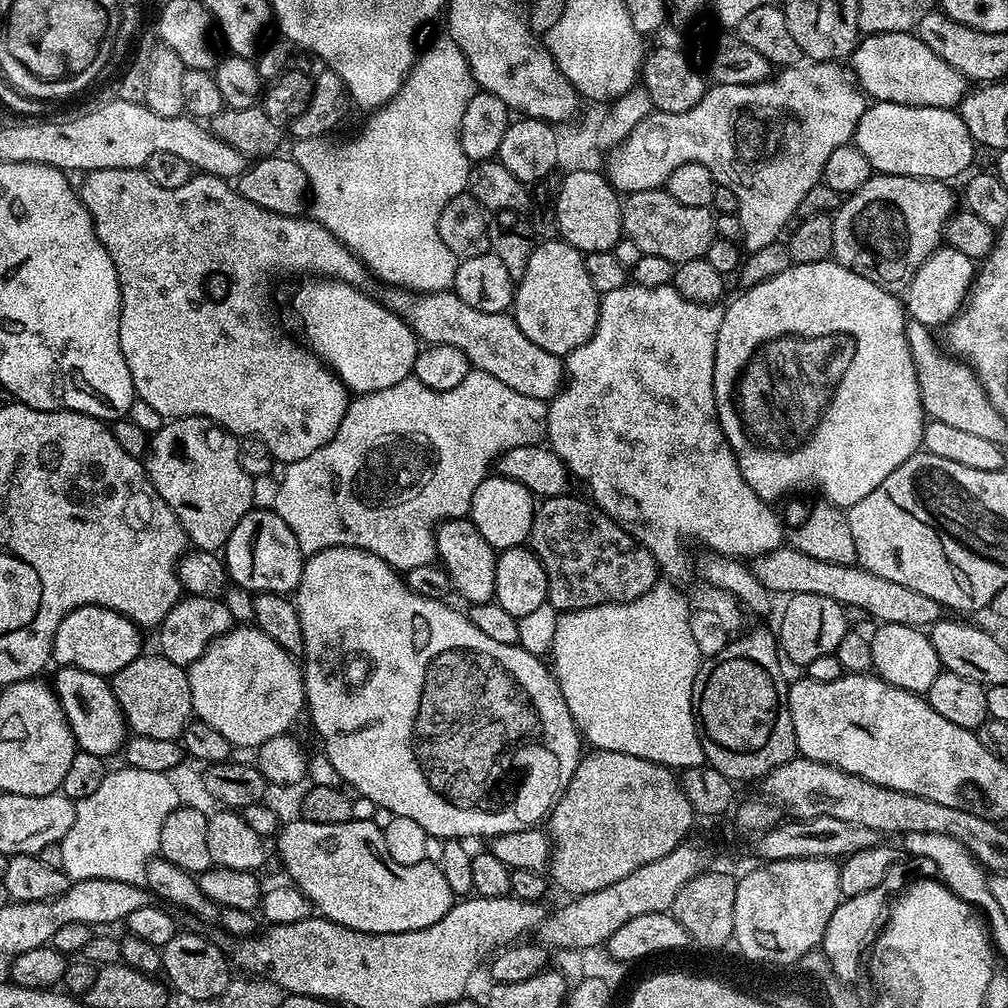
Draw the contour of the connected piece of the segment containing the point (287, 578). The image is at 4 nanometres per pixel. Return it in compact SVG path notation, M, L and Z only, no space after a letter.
M253 507L234 526L230 538L224 543L222 559L233 585L245 588L251 594L273 592L279 596L295 593L300 584L306 559L305 553L298 546L298 538L282 522L280 515L271 507Z

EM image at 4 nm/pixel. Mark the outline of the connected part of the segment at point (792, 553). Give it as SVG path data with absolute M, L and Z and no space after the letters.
M781 546L770 550L766 554L755 557L750 564L752 573L766 586L768 591L781 597L797 596L798 594L822 594L826 598L834 598L834 602L844 605L845 609L857 608L868 616L873 616L880 624L901 624L911 628L927 629L942 619L942 607L934 598L926 598L926 594L918 594L918 590L909 590L906 586L898 586L898 582L890 582L870 570L856 564L839 564L836 560L821 562L819 558L810 558L810 554L802 554L802 550L795 546Z

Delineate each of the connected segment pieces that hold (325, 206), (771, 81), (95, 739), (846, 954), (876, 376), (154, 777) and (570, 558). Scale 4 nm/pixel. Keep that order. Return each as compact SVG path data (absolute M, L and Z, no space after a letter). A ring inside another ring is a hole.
M441 34L425 52L423 49L417 55L407 82L393 100L369 115L372 117L352 144L327 144L324 138L297 139L293 143L291 159L302 166L308 179L311 219L341 240L373 277L400 288L396 290L423 294L447 292L453 287L458 261L438 234L438 218L446 202L465 192L468 186L470 162L462 150L460 123L477 91L478 85L462 50L458 50L451 36Z
M808 62L803 66L788 66L783 70L777 71L775 75L764 80L761 84L751 84L750 86L726 86L725 84L713 83L705 91L703 98L698 102L698 106L692 106L690 110L686 110L682 114L670 114L669 112L654 110L646 118L642 118L642 122L638 122L638 126L634 126L634 130L630 130L630 134L624 141L617 148L611 149L607 153L608 168L606 167L606 175L613 188L622 194L627 194L629 192L664 188L667 185L670 174L674 174L674 170L678 170L678 166L683 164L706 166L710 170L710 174L716 179L717 184L734 190L734 198L738 198L740 203L738 215L744 227L742 244L751 253L756 250L762 250L762 246L770 246L781 239L782 233L793 223L792 215L795 217L799 213L802 198L806 198L806 193L809 190L814 190L814 186L821 183L824 167L830 158L830 153L833 150L838 150L838 146L849 143L855 137L856 127L862 118L865 107L866 97L860 91L860 85L856 83L851 71L836 62Z
M81 668L55 669L54 691L60 699L62 710L66 714L66 722L76 739L79 751L89 752L95 756L111 758L124 747L124 741L130 735L128 723L124 721L122 710L118 706L118 698L114 698L111 683L98 674L90 674L90 670Z
M905 855L903 858L897 858L894 866L890 866L890 870L886 870L886 878L882 885L883 890L854 894L841 899L840 904L834 910L834 914L830 914L830 920L826 922L822 941L822 954L828 959L831 975L845 982L852 982L852 979L855 978L856 971L860 968L860 951L863 950L864 943L866 943L865 948L869 943L870 937L881 919L880 911L883 910L884 903L886 903L885 908L889 903L888 896L884 893L885 890L893 892L893 894L899 894L905 888L909 888L916 883L917 880L934 880L937 879L938 874L938 866L934 866L934 862L930 862L930 858ZM876 919L878 919L877 924ZM872 927L874 927L873 932ZM868 935L870 935L869 940Z
M832 258L822 262L793 264L782 270L782 274L774 274L774 278L764 280L753 288L744 288L741 293L732 305L724 308L722 327L718 330L718 346L714 350L716 420L736 455L738 470L742 470L742 478L750 482L750 490L754 490L754 494L763 500L783 501L793 494L804 494L800 492L807 488L817 488L824 492L823 499L827 503L847 510L866 498L866 494L870 494L870 490L874 490L882 478L888 477L894 469L902 466L902 462L911 458L924 439L926 413L918 390L914 362L910 358L910 346L904 333L905 305L901 301L899 304L889 289L878 287L870 282L870 278L862 278L862 274L854 274L854 270L837 264Z
M119 767L105 774L102 786L98 786L90 798L75 801L74 826L66 830L66 838L62 838L59 843L62 850L60 867L68 875L69 881L110 878L114 882L143 885L147 881L148 864L157 859L160 850L162 822L170 818L175 808L181 807L180 792L169 773Z
M573 494L545 496L536 505L528 540L548 575L548 604L563 614L603 604L625 604L658 582L656 560L618 522Z

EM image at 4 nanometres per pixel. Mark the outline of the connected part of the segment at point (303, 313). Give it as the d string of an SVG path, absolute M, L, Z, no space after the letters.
M308 278L305 279L305 284L300 285L296 294L292 298L292 308L296 311L296 316L300 319L300 324L304 327L304 334L308 338L306 339L307 345L328 365L329 368L335 372L336 376L348 387L349 393L363 394L366 392L377 392L378 390L386 390L386 386L394 386L398 382L402 382L407 376L412 375L412 367L416 361L416 354L418 351L418 337L413 332L407 320L399 311L387 308L384 304L379 304L372 296L367 296L366 293L360 292L361 290L355 284L348 284L344 280L333 280L331 278Z

